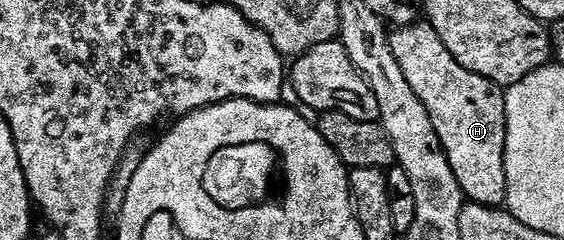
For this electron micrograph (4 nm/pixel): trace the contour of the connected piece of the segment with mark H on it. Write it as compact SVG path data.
M404 22L393 28L396 29L388 32L390 50L398 61L398 66L402 66L402 74L406 74L410 90L414 90L422 106L426 106L426 114L430 114L430 122L440 140L441 148L444 149L444 156L450 162L450 170L454 170L454 178L458 178L458 186L473 204L503 205L506 186L504 88L492 80L482 78L482 74L474 74L474 70L466 70L466 66L458 66L450 50L442 46L442 38L438 38L438 34L434 34L434 30L426 22Z

